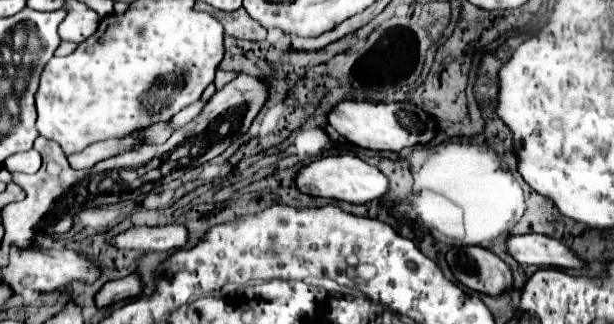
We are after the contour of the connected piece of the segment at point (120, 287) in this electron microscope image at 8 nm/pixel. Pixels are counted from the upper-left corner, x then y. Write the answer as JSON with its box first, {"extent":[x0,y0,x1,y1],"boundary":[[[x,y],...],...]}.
{"extent":[95,275,143,307],"boundary":[[[127,275],[123,279],[117,279],[117,281],[109,281],[101,287],[101,291],[95,295],[95,307],[107,307],[107,305],[113,305],[117,301],[123,301],[123,299],[129,299],[129,297],[135,297],[139,295],[143,289],[141,281],[137,279],[137,275]]]}

